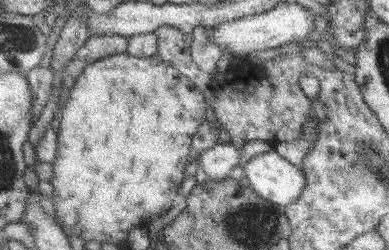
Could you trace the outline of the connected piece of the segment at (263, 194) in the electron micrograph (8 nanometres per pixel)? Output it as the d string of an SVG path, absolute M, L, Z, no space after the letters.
M274 150L252 156L241 167L248 187L260 198L281 207L292 202L305 185L301 168L292 166Z

